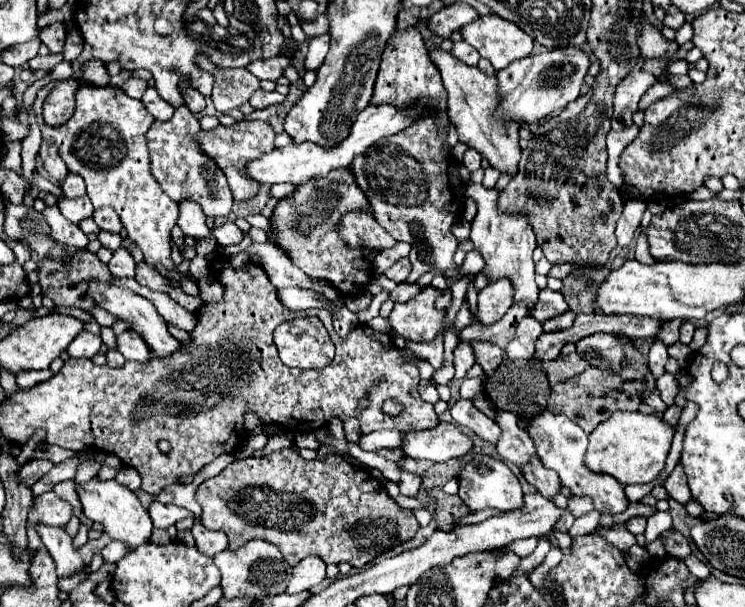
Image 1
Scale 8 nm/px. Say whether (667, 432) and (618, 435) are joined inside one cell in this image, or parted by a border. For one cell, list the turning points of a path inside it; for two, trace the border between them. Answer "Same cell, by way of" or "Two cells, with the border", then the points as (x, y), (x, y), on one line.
Same cell, by way of (630, 436)

